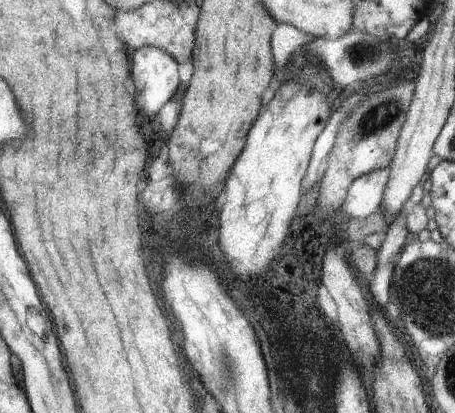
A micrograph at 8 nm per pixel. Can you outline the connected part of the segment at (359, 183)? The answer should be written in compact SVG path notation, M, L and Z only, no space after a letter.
M390 166L363 174L352 181L341 206L342 214L352 218L366 218L377 212L390 180Z

